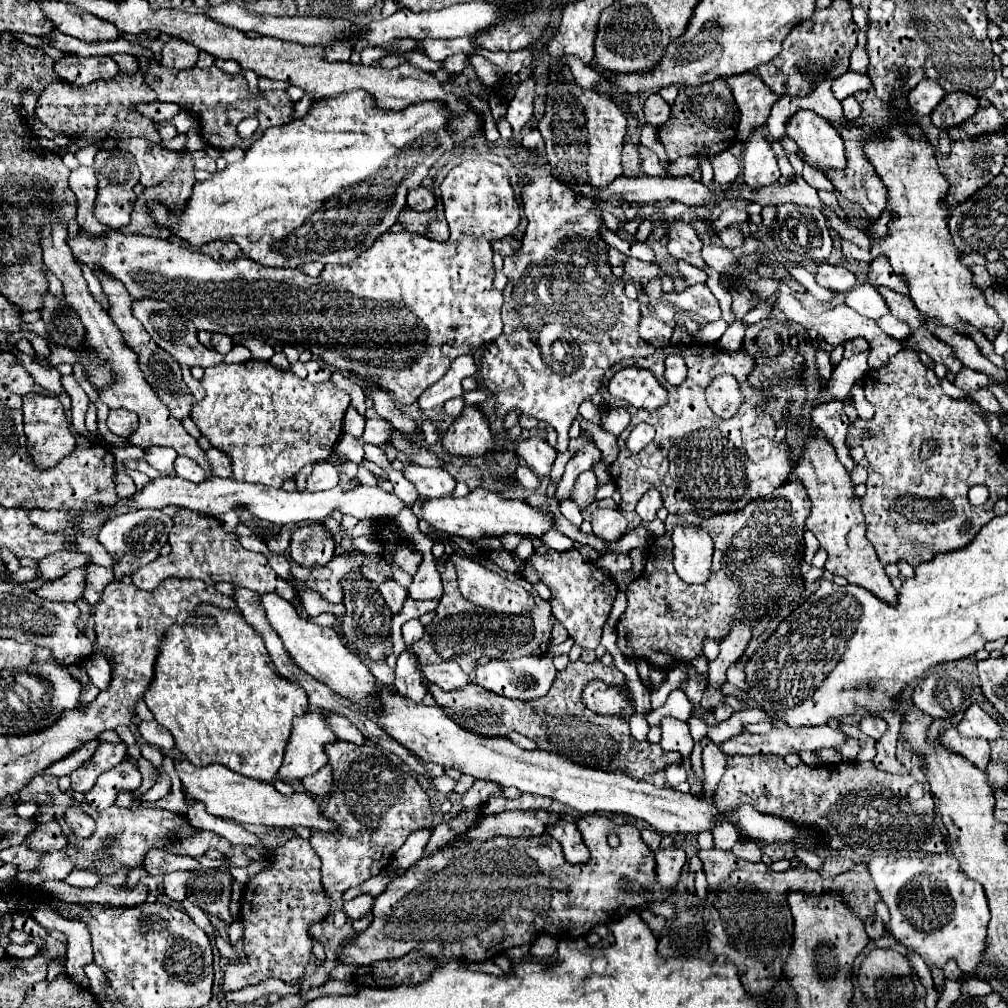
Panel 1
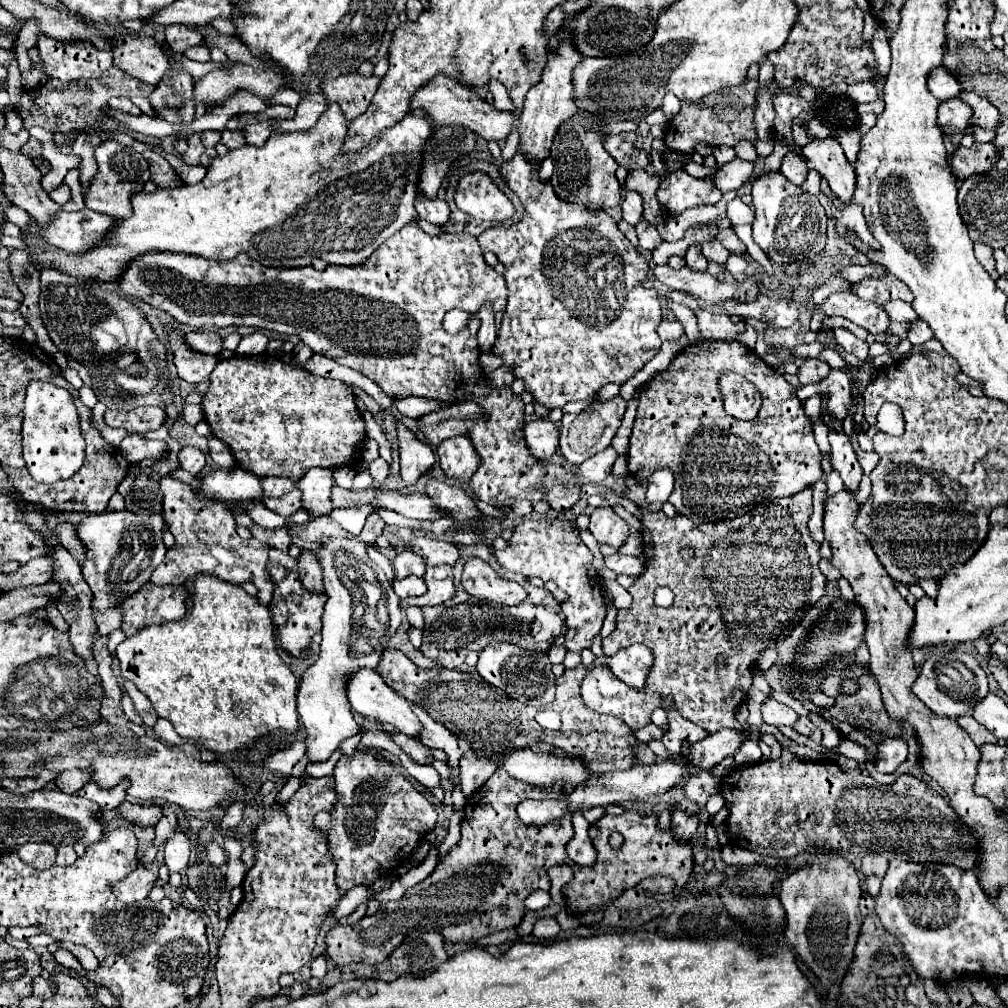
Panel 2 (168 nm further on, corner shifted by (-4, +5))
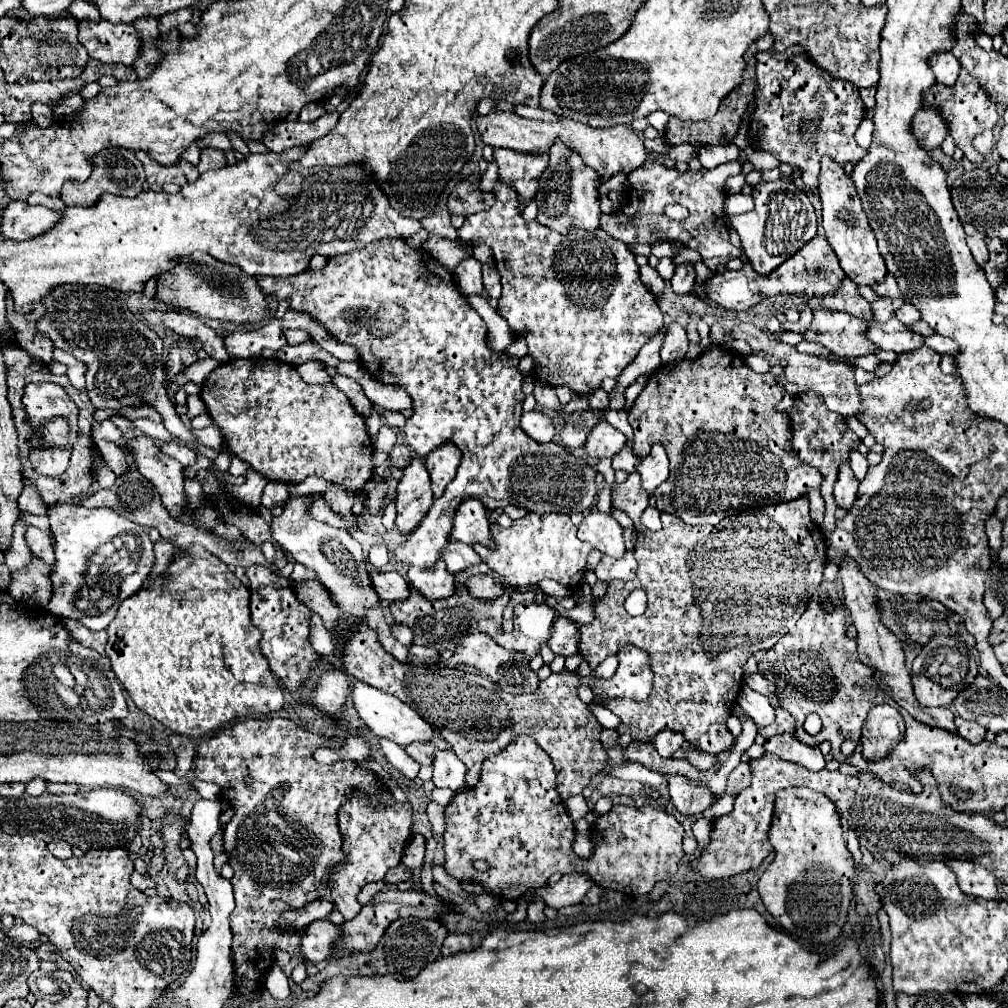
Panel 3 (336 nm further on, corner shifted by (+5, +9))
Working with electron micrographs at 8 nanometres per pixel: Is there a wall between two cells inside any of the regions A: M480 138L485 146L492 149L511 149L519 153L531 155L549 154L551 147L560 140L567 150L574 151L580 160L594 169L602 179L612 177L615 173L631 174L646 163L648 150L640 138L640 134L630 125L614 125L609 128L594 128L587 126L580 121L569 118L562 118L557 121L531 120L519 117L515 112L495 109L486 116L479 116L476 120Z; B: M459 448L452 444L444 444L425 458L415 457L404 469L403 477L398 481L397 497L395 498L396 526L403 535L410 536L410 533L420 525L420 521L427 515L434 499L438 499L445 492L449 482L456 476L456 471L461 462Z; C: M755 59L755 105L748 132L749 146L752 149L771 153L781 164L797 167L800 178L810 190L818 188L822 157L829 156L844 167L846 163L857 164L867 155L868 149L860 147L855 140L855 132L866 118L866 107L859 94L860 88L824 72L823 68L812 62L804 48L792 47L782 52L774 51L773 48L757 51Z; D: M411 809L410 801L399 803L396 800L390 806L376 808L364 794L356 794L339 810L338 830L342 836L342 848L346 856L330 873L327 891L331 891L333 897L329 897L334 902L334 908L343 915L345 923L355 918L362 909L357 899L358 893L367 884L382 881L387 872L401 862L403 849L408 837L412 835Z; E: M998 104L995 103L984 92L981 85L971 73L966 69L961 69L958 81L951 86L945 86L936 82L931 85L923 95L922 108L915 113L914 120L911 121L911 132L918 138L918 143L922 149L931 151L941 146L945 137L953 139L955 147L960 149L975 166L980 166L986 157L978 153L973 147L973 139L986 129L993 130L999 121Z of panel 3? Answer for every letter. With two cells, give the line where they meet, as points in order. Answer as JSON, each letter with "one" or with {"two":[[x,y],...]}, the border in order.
{"A":"one","B":{"two":[[423,459],[429,479],[434,498]]},"C":"one","D":"one","E":{"two":[[922,108],[932,107],[940,114],[948,135]]}}

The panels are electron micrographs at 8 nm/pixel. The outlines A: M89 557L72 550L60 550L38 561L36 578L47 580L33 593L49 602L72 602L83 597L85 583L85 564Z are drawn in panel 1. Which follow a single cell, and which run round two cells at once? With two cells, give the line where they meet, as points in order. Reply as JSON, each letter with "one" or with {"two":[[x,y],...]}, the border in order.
{"A":{"two":[[84,566],[80,565],[72,568],[50,581]]}}

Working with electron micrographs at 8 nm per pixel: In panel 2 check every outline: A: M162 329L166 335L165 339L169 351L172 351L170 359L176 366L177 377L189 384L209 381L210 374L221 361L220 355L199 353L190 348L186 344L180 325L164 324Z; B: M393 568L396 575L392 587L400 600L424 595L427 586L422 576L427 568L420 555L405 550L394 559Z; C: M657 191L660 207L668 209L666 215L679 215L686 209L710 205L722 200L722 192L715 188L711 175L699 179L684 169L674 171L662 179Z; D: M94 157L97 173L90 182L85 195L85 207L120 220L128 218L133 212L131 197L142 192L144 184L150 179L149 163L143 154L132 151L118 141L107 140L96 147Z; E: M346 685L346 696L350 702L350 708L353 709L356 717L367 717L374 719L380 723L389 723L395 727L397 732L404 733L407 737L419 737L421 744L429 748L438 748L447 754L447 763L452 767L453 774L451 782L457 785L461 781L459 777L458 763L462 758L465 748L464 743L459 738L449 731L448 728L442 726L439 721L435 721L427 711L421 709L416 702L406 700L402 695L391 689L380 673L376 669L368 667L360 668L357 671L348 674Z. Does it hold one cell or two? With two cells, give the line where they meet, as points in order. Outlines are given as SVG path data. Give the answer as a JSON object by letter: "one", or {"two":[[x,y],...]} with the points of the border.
{"A":"one","B":{"two":[[421,576],[411,574],[394,580]]},"C":"one","D":"one","E":{"two":[[412,703],[410,705],[411,711],[422,726],[418,736]]}}

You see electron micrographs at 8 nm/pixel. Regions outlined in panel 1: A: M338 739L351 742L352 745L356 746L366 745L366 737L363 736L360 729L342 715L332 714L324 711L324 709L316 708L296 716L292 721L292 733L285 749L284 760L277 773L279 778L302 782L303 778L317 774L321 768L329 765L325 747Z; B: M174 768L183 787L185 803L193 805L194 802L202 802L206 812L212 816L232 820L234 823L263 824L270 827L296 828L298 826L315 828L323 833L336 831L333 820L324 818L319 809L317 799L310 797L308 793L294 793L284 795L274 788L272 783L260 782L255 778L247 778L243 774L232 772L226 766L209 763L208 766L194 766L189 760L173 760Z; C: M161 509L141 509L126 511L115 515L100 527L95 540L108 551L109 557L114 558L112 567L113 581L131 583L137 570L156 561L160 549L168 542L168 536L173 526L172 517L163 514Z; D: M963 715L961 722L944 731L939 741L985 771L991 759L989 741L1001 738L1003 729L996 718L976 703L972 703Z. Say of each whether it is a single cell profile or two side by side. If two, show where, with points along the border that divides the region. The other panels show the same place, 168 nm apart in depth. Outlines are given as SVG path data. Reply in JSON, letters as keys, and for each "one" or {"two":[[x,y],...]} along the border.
{"A":{"two":[[326,711],[325,720],[339,738]]},"B":"one","C":"one","D":{"two":[[954,727],[963,735],[984,737],[989,740]]}}

